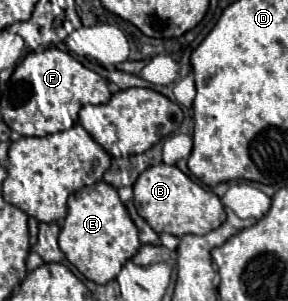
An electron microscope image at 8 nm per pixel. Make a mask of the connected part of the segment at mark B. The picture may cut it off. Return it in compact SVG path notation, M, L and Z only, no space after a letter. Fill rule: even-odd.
M155 165L147 167L133 185L135 197L133 203L137 213L149 223L155 233L171 233L175 237L183 235L207 235L209 231L217 229L225 219L225 207L221 199L213 193L203 189L199 183L189 179L183 171L175 165Z

